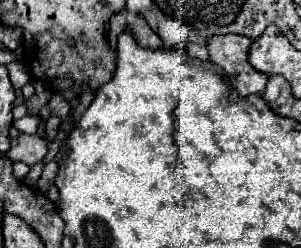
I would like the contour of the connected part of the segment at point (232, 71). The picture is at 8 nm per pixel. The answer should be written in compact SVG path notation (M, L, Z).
M230 33L230 35L218 35L210 37L206 43L206 49L210 53L210 61L216 63L226 71L232 85L242 97L248 97L252 93L262 93L268 81L268 75L256 71L248 63L248 47L252 39Z

